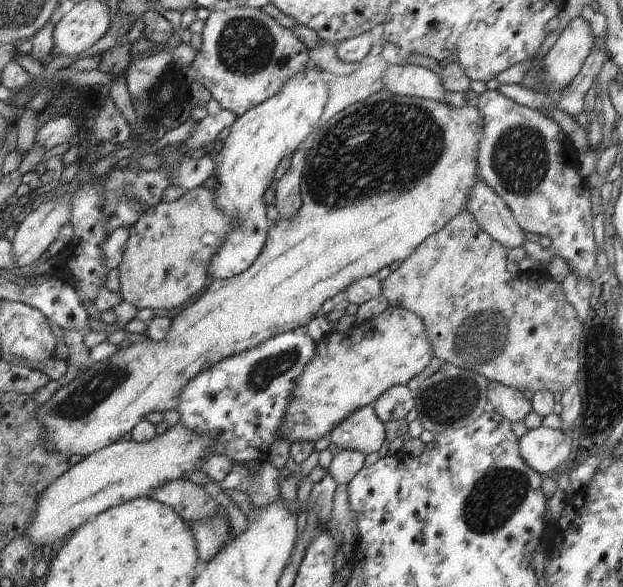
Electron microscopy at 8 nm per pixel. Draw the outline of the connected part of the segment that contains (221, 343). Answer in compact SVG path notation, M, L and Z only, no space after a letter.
M383 89L369 96L365 101L353 103L347 106L343 111L333 115L326 122L322 122L315 131L314 143L306 154L305 167L303 169L303 179L300 185L301 207L295 217L291 219L271 222L267 229L265 247L261 255L255 259L255 263L231 278L216 279L207 287L204 294L193 304L181 311L171 319L171 327L167 331L167 337L164 341L153 341L151 338L145 341L129 341L118 347L116 354L112 355L106 361L93 362L87 371L81 371L78 376L69 382L67 386L62 386L56 391L47 402L39 404L39 409L35 413L39 425L43 427L43 449L47 453L59 453L63 457L84 458L116 441L123 440L125 435L132 433L132 429L145 416L153 411L165 413L177 409L179 401L177 397L181 395L181 389L190 381L193 381L201 371L209 369L215 363L229 359L234 355L239 355L249 349L255 349L266 339L277 337L281 333L293 332L321 313L321 305L327 299L338 300L342 293L355 281L359 279L373 277L383 267L390 267L393 263L405 261L429 237L447 225L461 211L467 210L467 195L479 181L477 173L477 158L479 153L479 143L483 135L483 119L476 106L469 103L463 107L453 107L447 102L433 101L433 99L423 99L413 96L391 95L389 91Z

